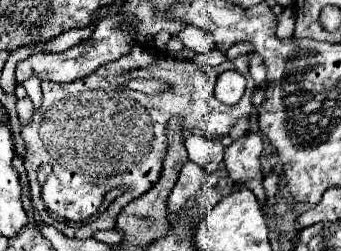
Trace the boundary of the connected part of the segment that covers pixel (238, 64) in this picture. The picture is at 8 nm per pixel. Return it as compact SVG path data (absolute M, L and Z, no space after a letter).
M241 55L239 59L233 59L233 61L225 61L225 65L219 65L219 67L217 67L217 75L219 75L221 71L225 71L225 69L235 69L235 71L239 71L241 75L245 75L247 87L253 87L253 93L255 93L257 85L255 85L255 81L253 81L251 75L249 75L249 59L247 59L245 55Z

